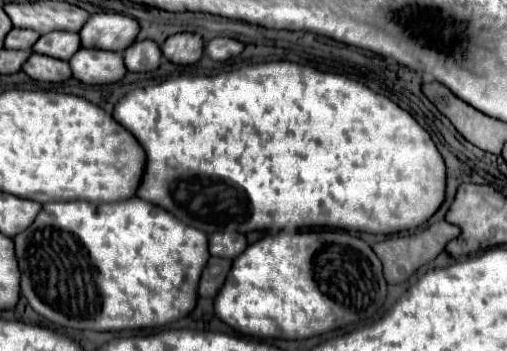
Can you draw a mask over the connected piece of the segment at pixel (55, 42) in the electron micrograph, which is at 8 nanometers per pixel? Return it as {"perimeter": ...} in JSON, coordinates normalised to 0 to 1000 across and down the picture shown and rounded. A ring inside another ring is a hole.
{"perimeter":[[[108,85],[97,97],[85,97],[73,125],[65,125],[65,148],[89,154],[101,165],[116,171],[136,171],[152,142],[156,142],[156,97],[148,91],[128,91],[128,85]]]}

